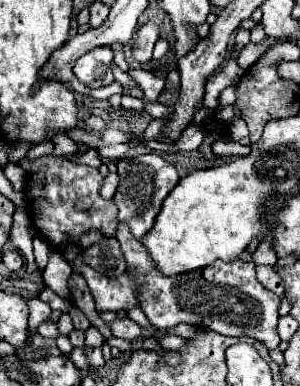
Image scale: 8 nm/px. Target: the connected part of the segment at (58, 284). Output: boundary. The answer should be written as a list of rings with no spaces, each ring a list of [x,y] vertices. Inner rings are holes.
[[[52,249],[52,253],[50,253],[50,259],[48,259],[48,265],[46,265],[46,269],[44,269],[44,273],[42,273],[42,277],[44,277],[44,283],[54,291],[54,293],[58,293],[58,295],[62,295],[64,299],[68,299],[68,277],[70,277],[70,273],[72,273],[72,267],[66,263],[66,259],[56,251],[56,249]]]

